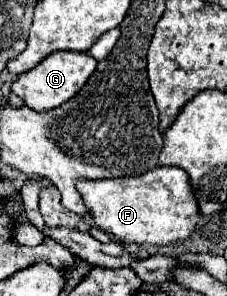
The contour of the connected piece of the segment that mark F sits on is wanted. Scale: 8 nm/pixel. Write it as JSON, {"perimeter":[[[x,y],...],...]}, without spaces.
{"perimeter":[[[158,166],[134,178],[78,180],[76,186],[90,208],[96,226],[124,244],[166,246],[170,242],[186,240],[194,234],[200,220],[198,200],[190,186],[190,178],[182,168]]]}

